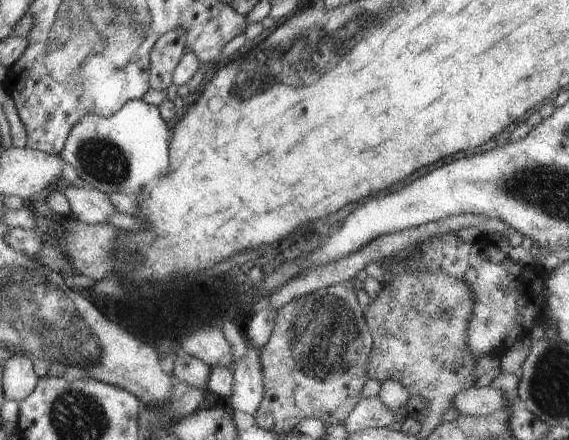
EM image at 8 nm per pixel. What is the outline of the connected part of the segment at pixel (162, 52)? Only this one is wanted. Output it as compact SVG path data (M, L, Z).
M181 27L173 28L171 32L162 34L157 42L153 45L150 56L150 87L155 90L165 90L173 82L173 72L177 68L177 64L183 58L183 48L187 45L188 33L181 32Z

